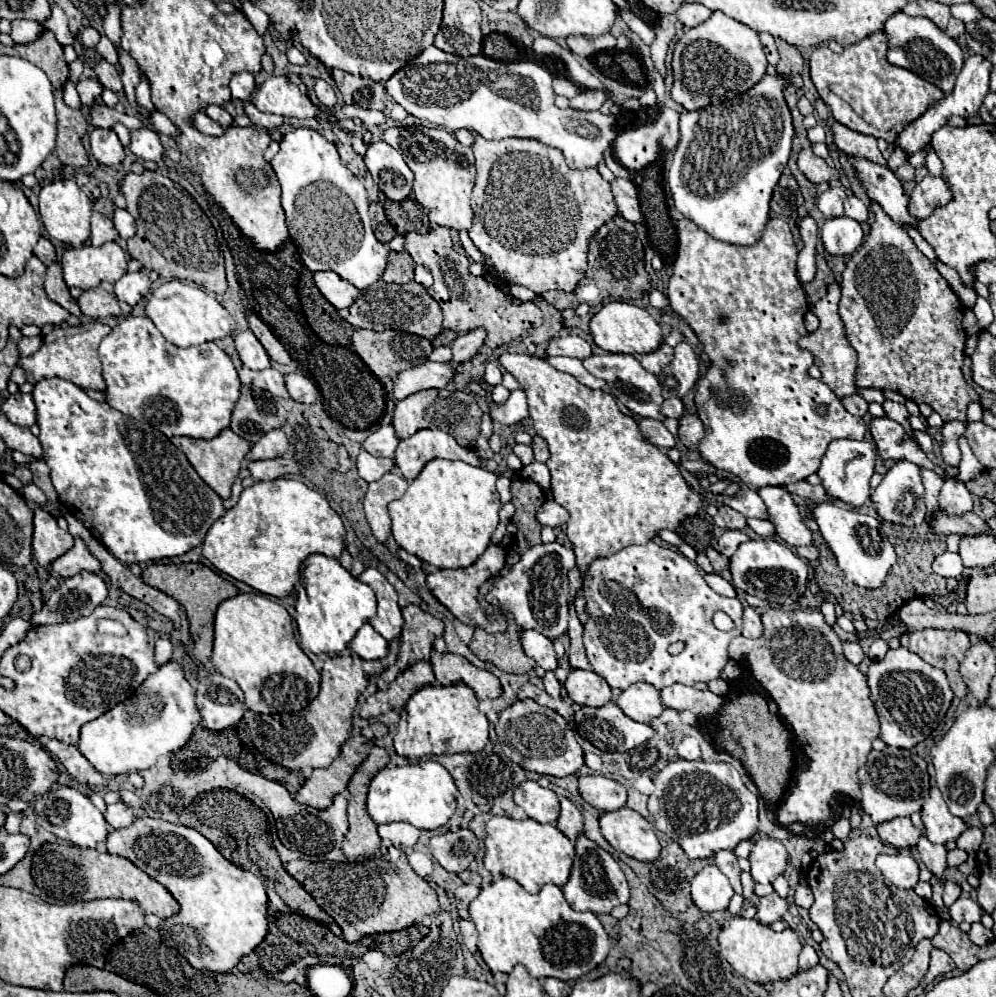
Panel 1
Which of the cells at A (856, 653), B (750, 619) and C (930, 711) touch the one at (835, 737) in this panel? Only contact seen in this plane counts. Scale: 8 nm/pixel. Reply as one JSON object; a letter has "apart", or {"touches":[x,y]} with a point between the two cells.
{"A":{"touches":[847,658]},"B":{"touches":[762,629]},"C":{"touches":[873,705]}}

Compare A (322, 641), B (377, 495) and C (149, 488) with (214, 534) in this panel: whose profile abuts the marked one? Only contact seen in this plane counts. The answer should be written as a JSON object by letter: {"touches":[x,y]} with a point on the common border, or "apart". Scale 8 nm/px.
{"A":{"touches":[312,554]},"B":"apart","C":{"touches":[211,525]}}

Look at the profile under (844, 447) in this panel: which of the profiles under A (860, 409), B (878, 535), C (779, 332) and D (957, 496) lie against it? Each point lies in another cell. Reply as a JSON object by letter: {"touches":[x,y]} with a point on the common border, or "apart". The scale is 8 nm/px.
{"A":"apart","B":{"touches":[847,505]},"C":{"touches":[830,442]},"D":"apart"}

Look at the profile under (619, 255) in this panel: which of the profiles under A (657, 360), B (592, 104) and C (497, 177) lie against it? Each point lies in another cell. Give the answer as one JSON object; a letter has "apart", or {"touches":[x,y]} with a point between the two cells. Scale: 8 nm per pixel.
{"A":"apart","B":"apart","C":{"touches":[586,262]}}

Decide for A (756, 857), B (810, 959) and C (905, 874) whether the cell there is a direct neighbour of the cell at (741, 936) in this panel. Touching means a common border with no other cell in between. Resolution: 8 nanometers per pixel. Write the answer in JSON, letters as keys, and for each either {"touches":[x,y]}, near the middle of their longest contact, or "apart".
{"A":"apart","B":{"touches":[798,956]},"C":"apart"}

